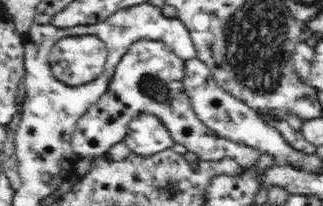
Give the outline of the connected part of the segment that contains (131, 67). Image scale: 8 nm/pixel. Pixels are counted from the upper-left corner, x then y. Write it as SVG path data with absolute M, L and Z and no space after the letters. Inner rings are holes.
M141 40L134 42L117 64L108 90L78 120L71 140L75 154L82 156L82 158L97 158L101 156L103 152L106 152L114 144L124 140L128 134L130 122L138 117L138 114L148 112L149 114L156 114L165 123L176 144L180 144L186 150L194 152L199 159L207 162L218 162L224 158L232 158L238 162L242 169L252 168L256 164L260 152L255 148L222 139L210 128L202 124L200 119L194 115L186 93L183 92L183 76L184 61L180 60L162 41Z

